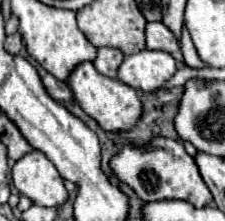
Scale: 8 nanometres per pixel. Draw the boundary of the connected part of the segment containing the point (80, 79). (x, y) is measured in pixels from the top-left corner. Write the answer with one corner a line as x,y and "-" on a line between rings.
81,63
71,73
67,85
73,89
73,95
75,95
77,103
81,105
81,109
89,117
93,117
105,131
129,131
141,119
143,105
141,105
137,91
119,79
109,79
109,77
101,75
93,63

